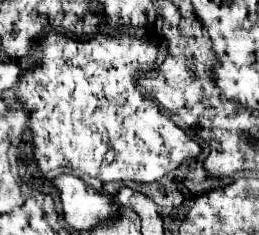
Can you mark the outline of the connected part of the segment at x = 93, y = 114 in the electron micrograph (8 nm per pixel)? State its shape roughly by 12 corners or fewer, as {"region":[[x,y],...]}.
{"region":[[49,33],[39,171],[155,183],[201,145],[135,87],[157,43]]}

